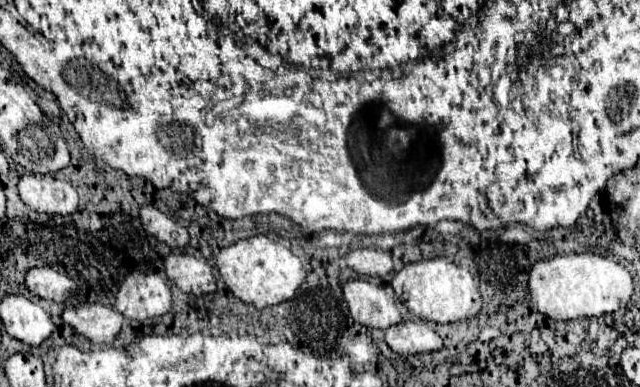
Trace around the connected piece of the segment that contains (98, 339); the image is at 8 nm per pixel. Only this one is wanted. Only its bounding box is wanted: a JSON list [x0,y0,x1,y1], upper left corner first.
[62,303,126,345]

